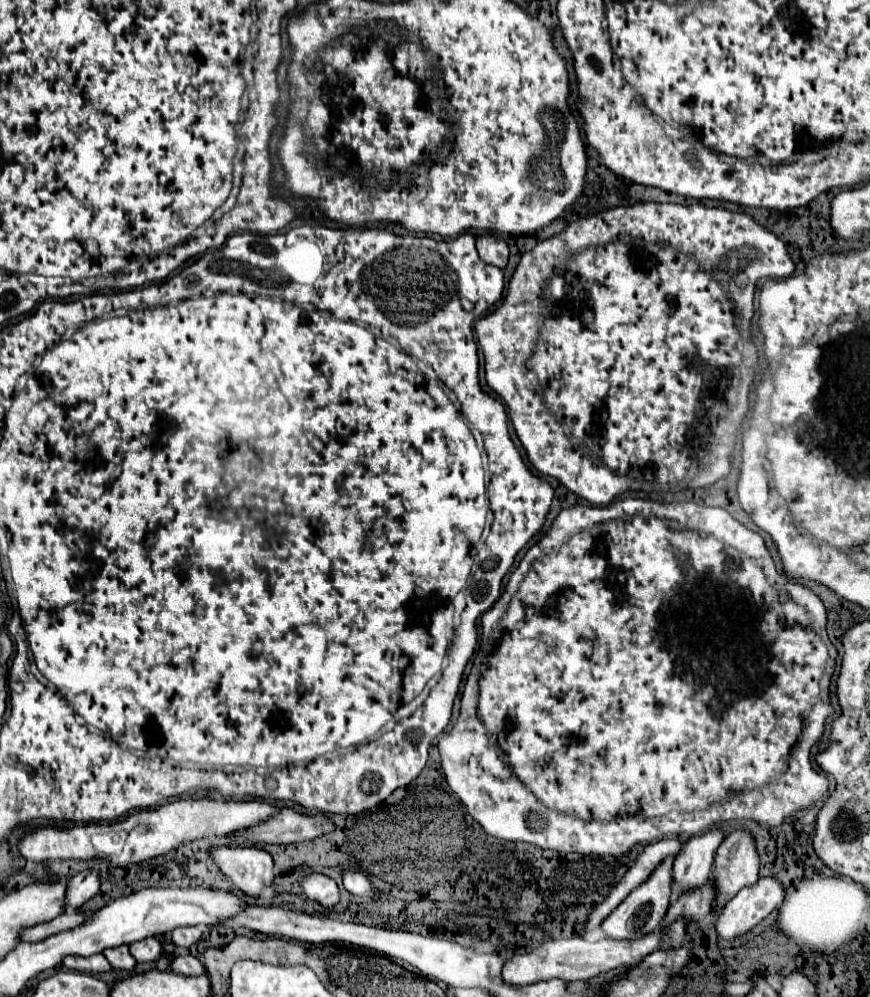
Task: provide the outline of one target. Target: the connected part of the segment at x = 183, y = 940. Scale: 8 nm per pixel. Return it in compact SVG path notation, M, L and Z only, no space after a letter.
M197 926L178 927L172 930L172 942L176 946L192 946L201 936L202 932Z

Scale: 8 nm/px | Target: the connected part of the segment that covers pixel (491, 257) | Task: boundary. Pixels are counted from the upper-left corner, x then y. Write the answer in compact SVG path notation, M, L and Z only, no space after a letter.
M494 234L478 236L476 238L476 248L478 248L478 254L484 262L488 262L492 266L498 266L498 268L506 268L510 250L508 250L508 244L502 236L494 236Z

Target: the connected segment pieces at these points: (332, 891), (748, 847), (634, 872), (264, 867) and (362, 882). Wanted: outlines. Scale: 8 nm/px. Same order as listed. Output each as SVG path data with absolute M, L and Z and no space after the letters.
M324 874L304 876L302 890L310 900L320 902L322 906L334 906L334 904L338 904L338 898L340 898L336 882Z
M734 830L720 844L714 860L714 884L716 884L716 902L728 902L742 886L750 886L758 880L760 858L756 850L754 836L748 830Z
M662 838L658 842L652 842L652 844L644 846L640 850L640 854L636 856L634 864L626 870L624 878L614 886L610 896L600 906L596 906L596 910L590 914L590 920L584 928L584 932L592 930L596 924L600 924L600 920L604 920L638 884L642 884L644 878L648 878L654 872L654 868L658 866L658 862L662 862L664 856L678 854L680 846L682 846L682 842L676 840L676 838Z
M210 846L210 858L242 892L248 896L260 896L262 886L270 886L274 880L272 856L256 846Z
M344 870L342 882L344 882L344 888L356 896L372 894L372 884L368 882L368 878L360 870Z

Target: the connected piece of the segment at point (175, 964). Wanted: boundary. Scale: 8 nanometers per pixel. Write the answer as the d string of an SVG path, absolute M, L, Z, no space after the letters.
M176 956L172 962L170 962L170 968L178 974L184 974L184 976L198 976L198 974L206 974L204 972L204 966L198 958L194 956Z

